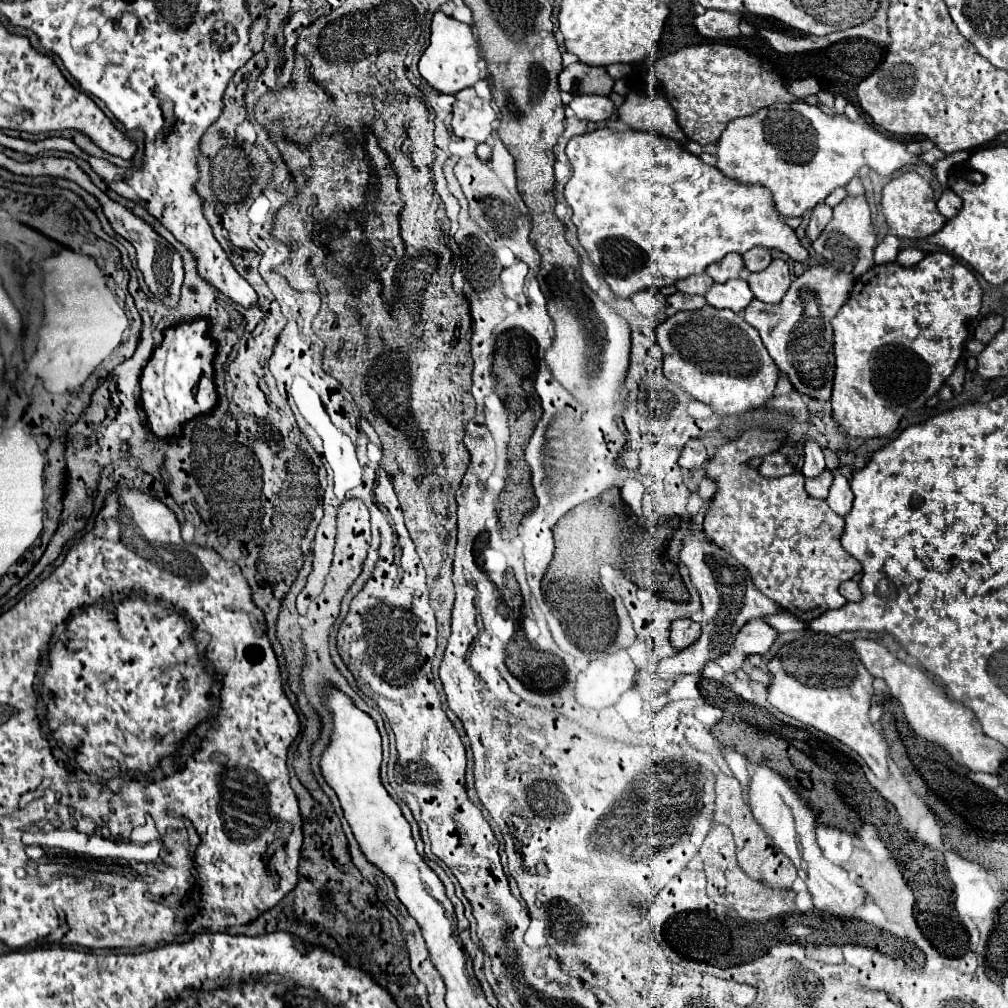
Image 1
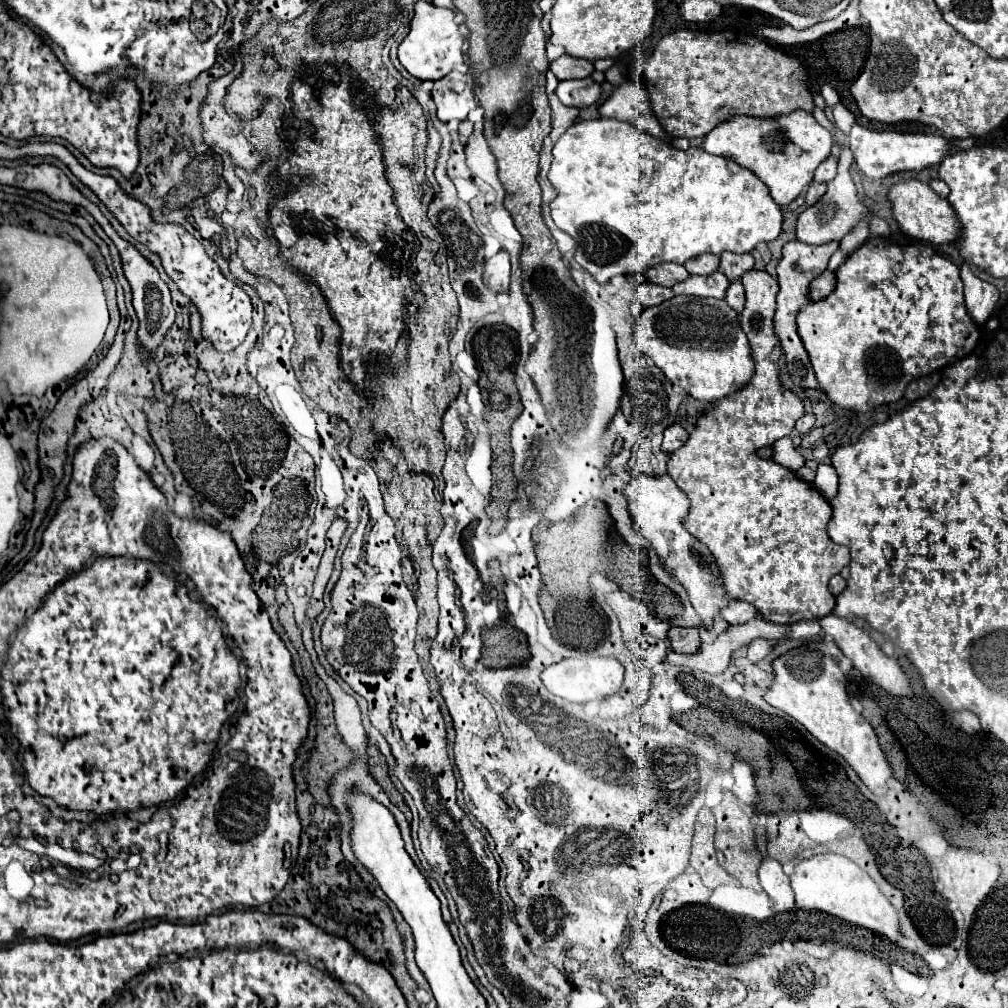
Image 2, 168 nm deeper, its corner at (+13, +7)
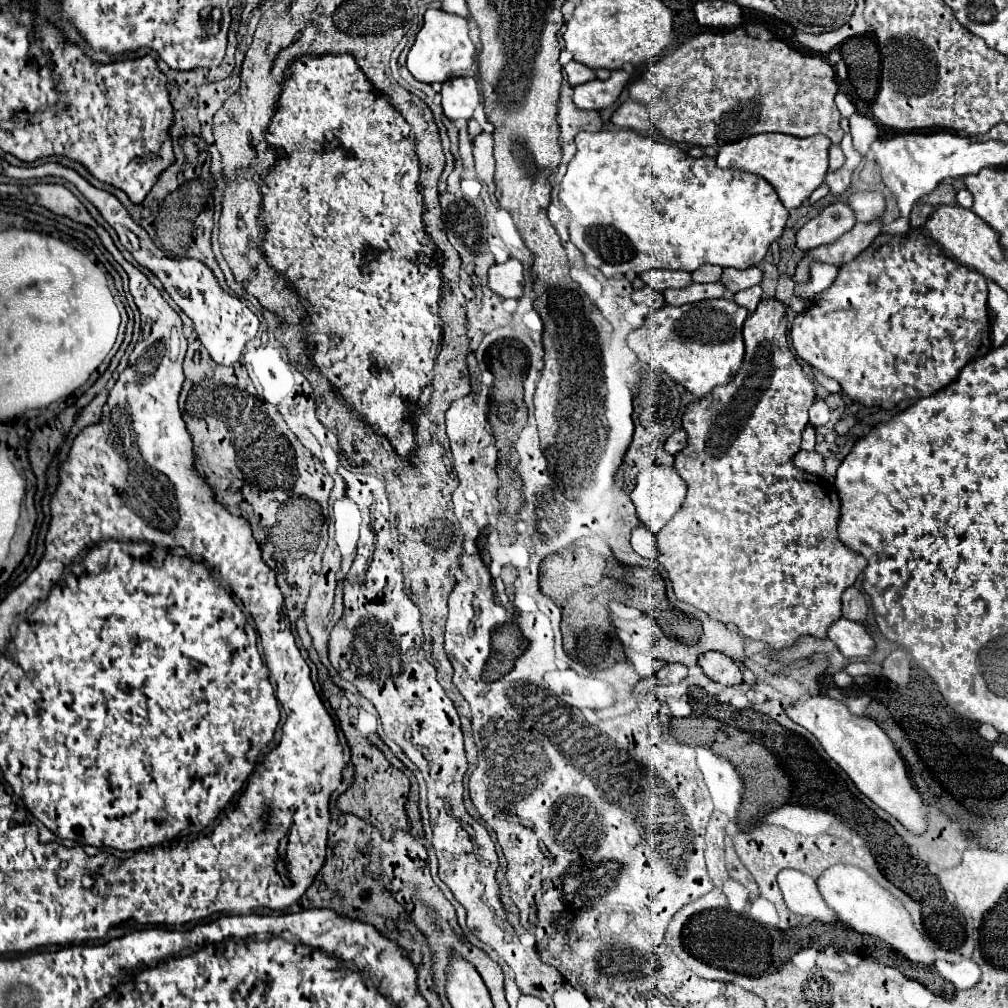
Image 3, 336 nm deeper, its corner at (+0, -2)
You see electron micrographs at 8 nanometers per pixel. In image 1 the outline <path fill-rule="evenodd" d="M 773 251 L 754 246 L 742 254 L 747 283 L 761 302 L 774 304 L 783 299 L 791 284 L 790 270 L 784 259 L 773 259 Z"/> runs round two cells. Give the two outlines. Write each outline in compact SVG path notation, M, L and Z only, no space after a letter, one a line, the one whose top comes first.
M754 246L742 254L746 273L762 271L770 265L773 260L773 251L766 247Z
M773 259L762 271L746 273L747 283L761 302L774 304L783 299L791 284L790 270L784 259Z

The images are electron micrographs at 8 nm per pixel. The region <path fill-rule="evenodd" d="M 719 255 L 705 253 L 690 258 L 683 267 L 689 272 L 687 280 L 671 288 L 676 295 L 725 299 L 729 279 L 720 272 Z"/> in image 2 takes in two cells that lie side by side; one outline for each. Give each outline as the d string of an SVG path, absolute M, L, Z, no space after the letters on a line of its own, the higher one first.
M705 253L695 256L695 258L690 258L682 265L690 275L707 276L719 269L719 261L719 255Z
M717 269L707 276L690 275L687 280L675 284L671 290L676 295L725 299L729 284L729 279Z

